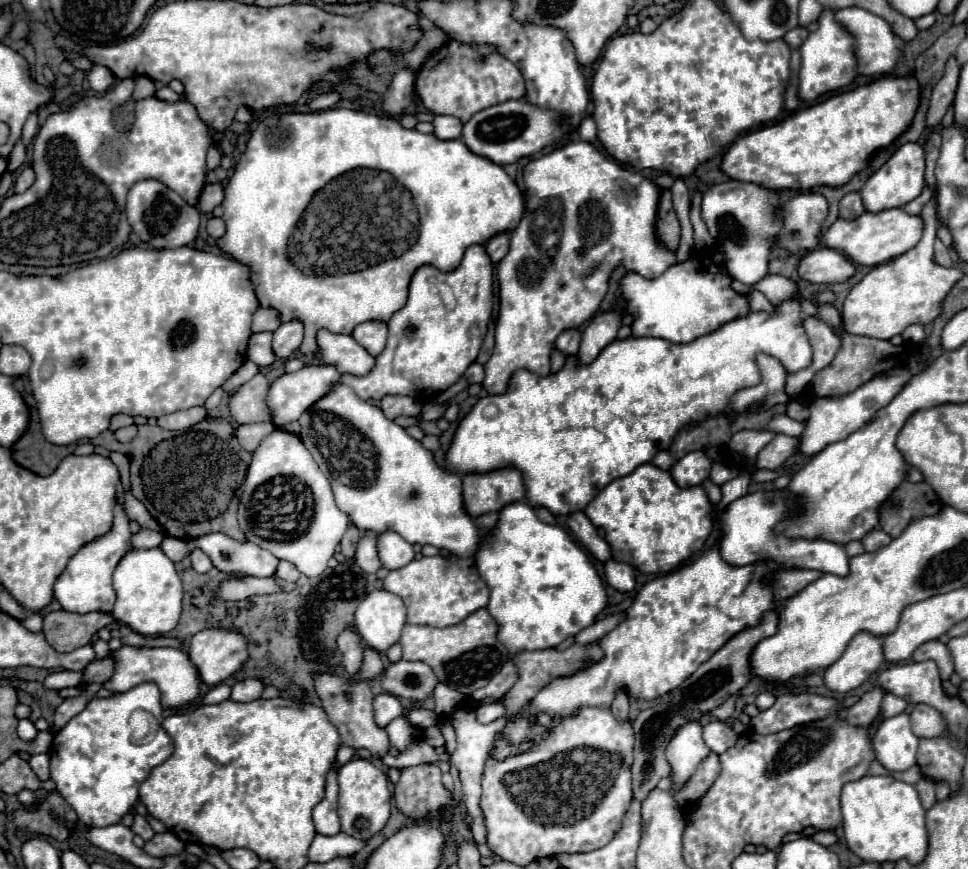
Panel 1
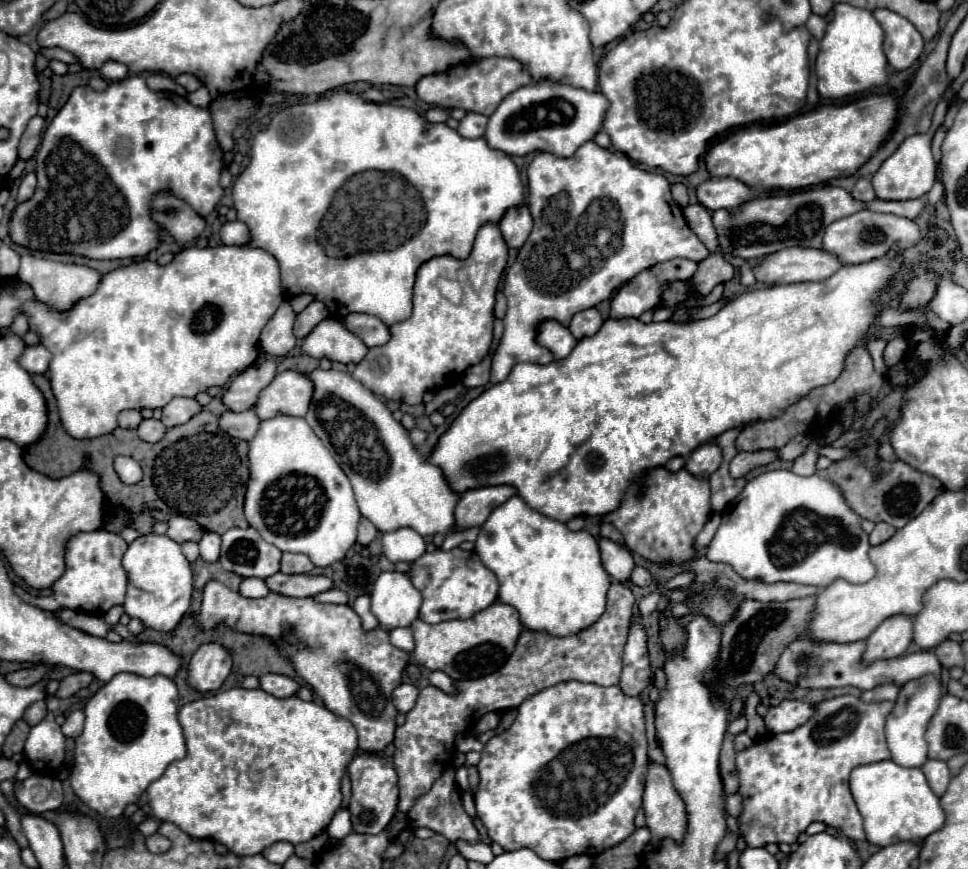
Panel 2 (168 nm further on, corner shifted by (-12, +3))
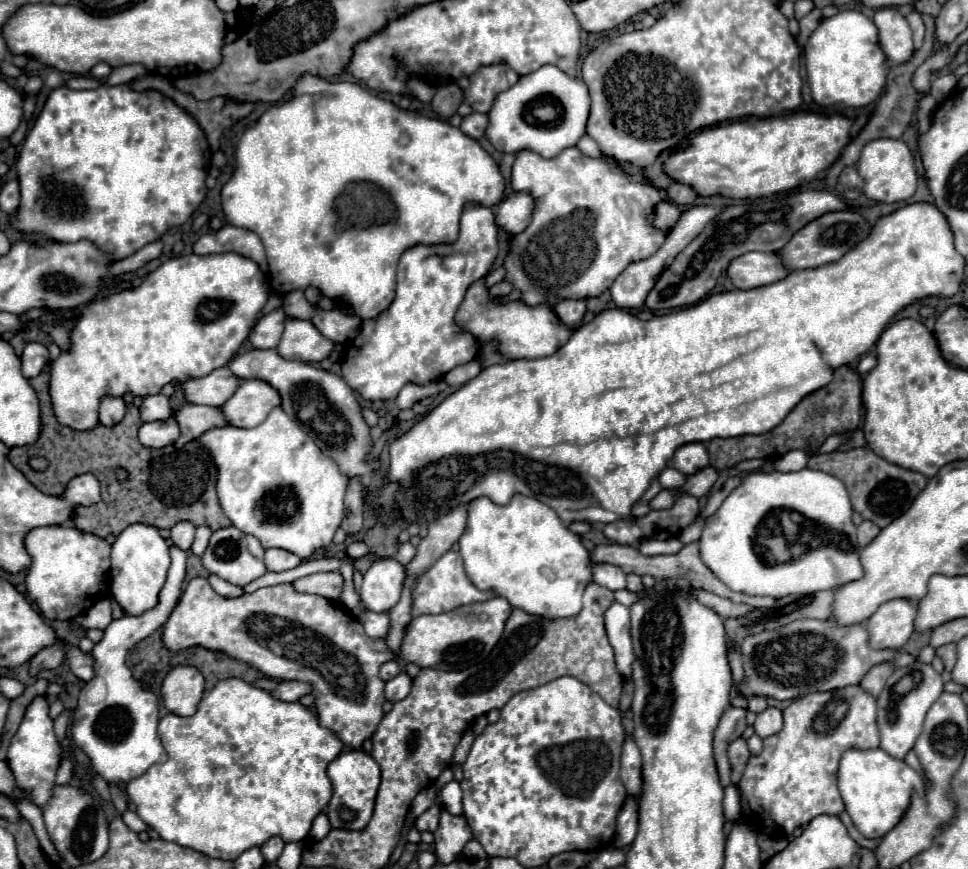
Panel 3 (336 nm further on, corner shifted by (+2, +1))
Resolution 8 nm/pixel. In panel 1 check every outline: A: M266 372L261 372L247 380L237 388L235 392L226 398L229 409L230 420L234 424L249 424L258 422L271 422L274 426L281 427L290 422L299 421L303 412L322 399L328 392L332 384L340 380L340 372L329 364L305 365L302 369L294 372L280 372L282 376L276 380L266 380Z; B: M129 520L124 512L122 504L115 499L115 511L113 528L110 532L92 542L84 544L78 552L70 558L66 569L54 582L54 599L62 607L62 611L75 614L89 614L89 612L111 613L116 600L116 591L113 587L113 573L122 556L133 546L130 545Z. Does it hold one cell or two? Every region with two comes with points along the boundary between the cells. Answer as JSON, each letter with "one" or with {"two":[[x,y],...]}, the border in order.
{"A":{"two":[[270,380],[270,385],[264,398],[265,405],[271,415],[271,420]]},"B":"one"}

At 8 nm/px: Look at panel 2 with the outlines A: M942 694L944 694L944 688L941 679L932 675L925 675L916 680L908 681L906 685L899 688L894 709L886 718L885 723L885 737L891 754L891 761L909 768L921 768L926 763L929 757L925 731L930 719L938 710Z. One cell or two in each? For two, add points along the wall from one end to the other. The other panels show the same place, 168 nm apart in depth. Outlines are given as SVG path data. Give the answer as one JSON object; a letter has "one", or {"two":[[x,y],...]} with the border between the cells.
{"A":"one"}

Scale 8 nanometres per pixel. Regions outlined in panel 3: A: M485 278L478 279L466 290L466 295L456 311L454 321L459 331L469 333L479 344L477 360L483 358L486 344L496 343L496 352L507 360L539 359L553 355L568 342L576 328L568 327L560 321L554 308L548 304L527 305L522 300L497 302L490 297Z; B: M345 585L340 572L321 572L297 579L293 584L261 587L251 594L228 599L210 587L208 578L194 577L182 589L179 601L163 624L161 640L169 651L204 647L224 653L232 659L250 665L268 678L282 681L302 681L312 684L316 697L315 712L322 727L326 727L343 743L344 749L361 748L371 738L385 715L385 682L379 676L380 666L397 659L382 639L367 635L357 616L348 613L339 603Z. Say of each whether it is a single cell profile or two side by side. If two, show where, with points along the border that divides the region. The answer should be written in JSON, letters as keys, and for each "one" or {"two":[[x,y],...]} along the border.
{"A":"one","B":{"two":[[293,584],[301,592],[319,594],[332,600],[338,600]]}}

